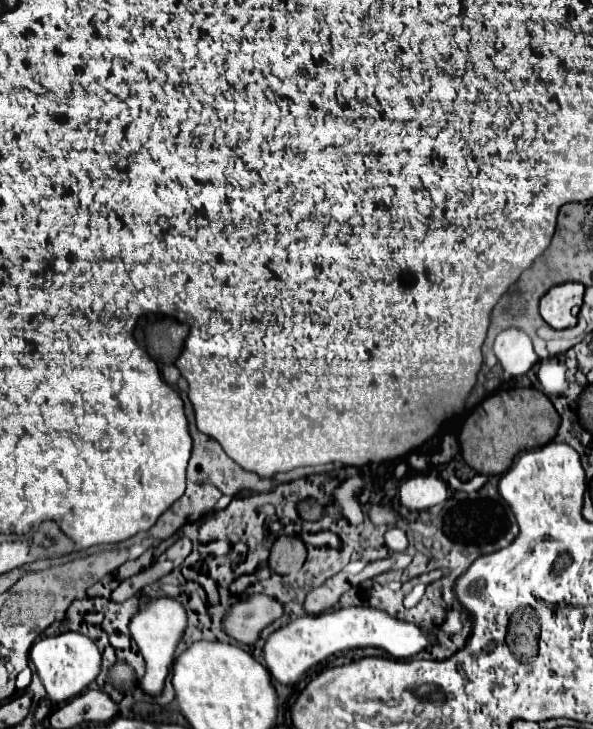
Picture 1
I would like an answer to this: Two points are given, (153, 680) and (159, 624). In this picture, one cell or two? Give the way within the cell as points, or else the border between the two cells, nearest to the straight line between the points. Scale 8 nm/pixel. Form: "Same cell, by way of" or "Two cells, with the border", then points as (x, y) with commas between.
Same cell, by way of (156, 652)

